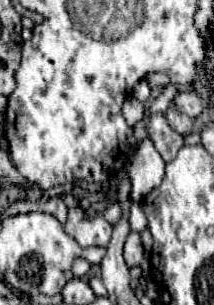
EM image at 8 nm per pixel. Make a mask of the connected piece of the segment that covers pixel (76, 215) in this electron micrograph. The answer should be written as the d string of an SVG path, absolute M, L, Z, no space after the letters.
M71 207L65 223L65 231L81 245L81 247L107 247L111 239L111 223L95 213L87 219L81 207Z

